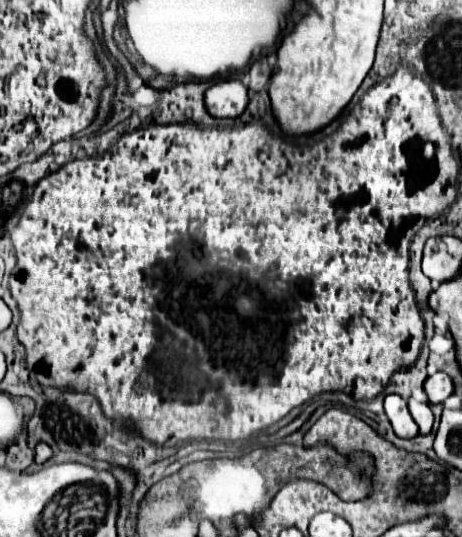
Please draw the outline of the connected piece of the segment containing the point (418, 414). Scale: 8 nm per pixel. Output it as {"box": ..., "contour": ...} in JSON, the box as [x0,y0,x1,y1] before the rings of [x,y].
{"box":[408,398,434,434],"contour":[[[410,398],[408,408],[410,408],[410,414],[412,414],[414,422],[418,424],[420,432],[428,434],[432,430],[432,422],[434,422],[434,414],[430,410],[430,404],[424,404],[424,402],[418,402],[418,400]]]}

